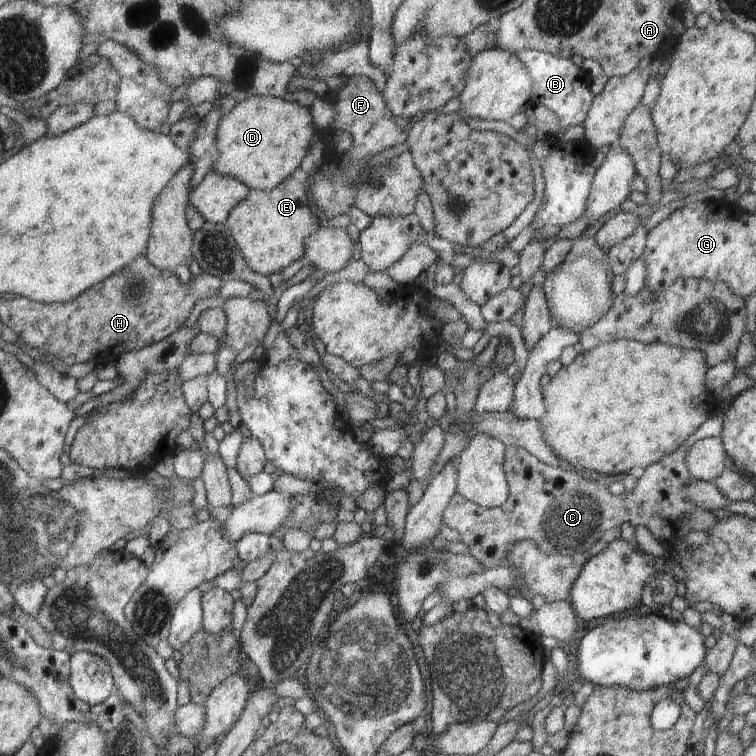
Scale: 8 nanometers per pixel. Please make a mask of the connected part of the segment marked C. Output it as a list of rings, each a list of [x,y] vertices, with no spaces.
[[[509,446],[504,461],[509,495],[504,504],[487,509],[470,502],[456,492],[443,508],[441,524],[455,531],[455,534],[462,538],[462,542],[470,548],[469,554],[474,555],[474,558],[477,558],[486,569],[504,567],[505,562],[502,559],[505,558],[511,547],[520,541],[532,541],[542,553],[546,554],[554,552],[567,554],[569,551],[578,552],[578,550],[582,552],[590,549],[598,540],[609,538],[612,529],[620,526],[623,522],[630,522],[634,526],[639,524],[646,526],[650,530],[650,534],[658,540],[660,546],[672,559],[684,552],[690,555],[695,546],[687,544],[684,540],[692,531],[689,527],[691,526],[689,513],[698,506],[688,497],[685,497],[683,489],[691,483],[696,483],[698,479],[689,473],[685,461],[689,450],[688,446],[678,446],[672,454],[663,456],[661,461],[651,464],[644,471],[638,472],[640,478],[637,481],[636,490],[621,495],[613,495],[596,480],[583,477],[576,471],[544,464],[524,448]]]

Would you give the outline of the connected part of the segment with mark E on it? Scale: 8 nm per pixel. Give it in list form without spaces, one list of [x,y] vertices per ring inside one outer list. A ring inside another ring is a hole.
[[[293,176],[283,180],[275,189],[250,189],[225,221],[246,264],[258,274],[269,276],[282,272],[291,262],[305,256],[303,240],[314,234],[320,222],[310,210],[307,192],[302,182]]]

